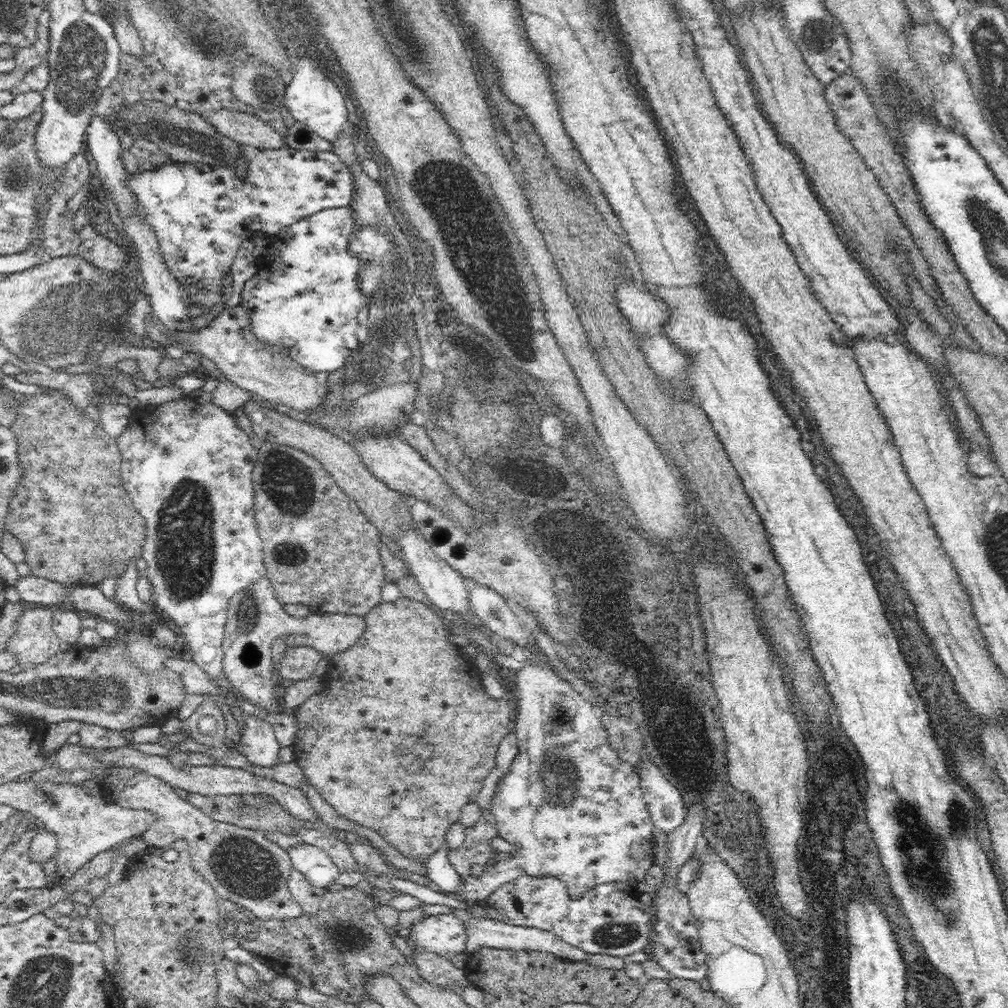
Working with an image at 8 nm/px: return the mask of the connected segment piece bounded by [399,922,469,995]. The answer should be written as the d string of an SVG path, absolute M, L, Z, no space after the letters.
M414 922L410 926L400 924L399 932L404 933L413 952L413 962L417 965L418 974L433 985L454 988L461 995L462 989L469 985L469 980L464 971L459 972L446 957L441 957L436 953L426 951L426 949L418 949L414 945L414 941L409 938L409 930L413 924Z

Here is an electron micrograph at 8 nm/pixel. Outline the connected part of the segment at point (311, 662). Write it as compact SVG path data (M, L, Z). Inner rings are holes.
M308 644L298 648L287 648L286 653L274 666L284 683L311 678L316 663L322 655Z

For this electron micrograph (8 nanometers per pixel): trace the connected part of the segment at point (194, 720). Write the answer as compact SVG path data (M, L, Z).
M206 694L204 704L186 720L189 735L196 742L212 748L221 748L224 746L226 723L224 713L218 707L218 703L216 697Z

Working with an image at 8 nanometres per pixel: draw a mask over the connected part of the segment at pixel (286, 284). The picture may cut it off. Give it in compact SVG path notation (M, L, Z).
M342 207L342 208L327 208L321 210L320 212L314 213L313 215L307 216L306 218L299 220L295 224L288 228L282 229L278 234L274 235L274 244L270 246L272 250L276 250L276 254L272 258L266 258L266 262L260 262L260 265L257 265L258 272L256 276L252 276L244 286L242 290L242 298L240 298L240 305L244 306L246 311L248 311L248 321L250 321L250 329L254 331L254 337L262 341L270 343L270 346L276 345L281 350L290 351L292 359L298 361L300 365L314 371L315 374L328 374L332 371L342 368L343 364L346 364L346 359L359 347L360 342L356 338L356 329L360 326L356 316L362 306L367 304L364 294L359 289L359 268L363 263L362 259L356 257L352 251L352 239L354 217L351 211L351 208Z

